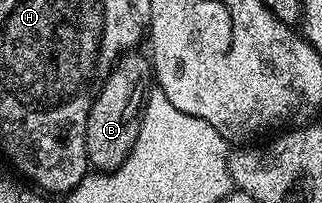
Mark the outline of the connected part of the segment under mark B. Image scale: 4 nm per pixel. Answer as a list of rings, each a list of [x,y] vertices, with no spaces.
[[[125,53],[112,64],[109,75],[101,84],[97,96],[93,99],[91,109],[87,113],[87,125],[85,126],[85,144],[87,145],[87,157],[89,166],[94,172],[108,173],[119,169],[123,161],[131,153],[131,149],[137,140],[139,125],[143,121],[147,87],[141,82],[151,71],[151,63],[148,58],[137,53]]]

